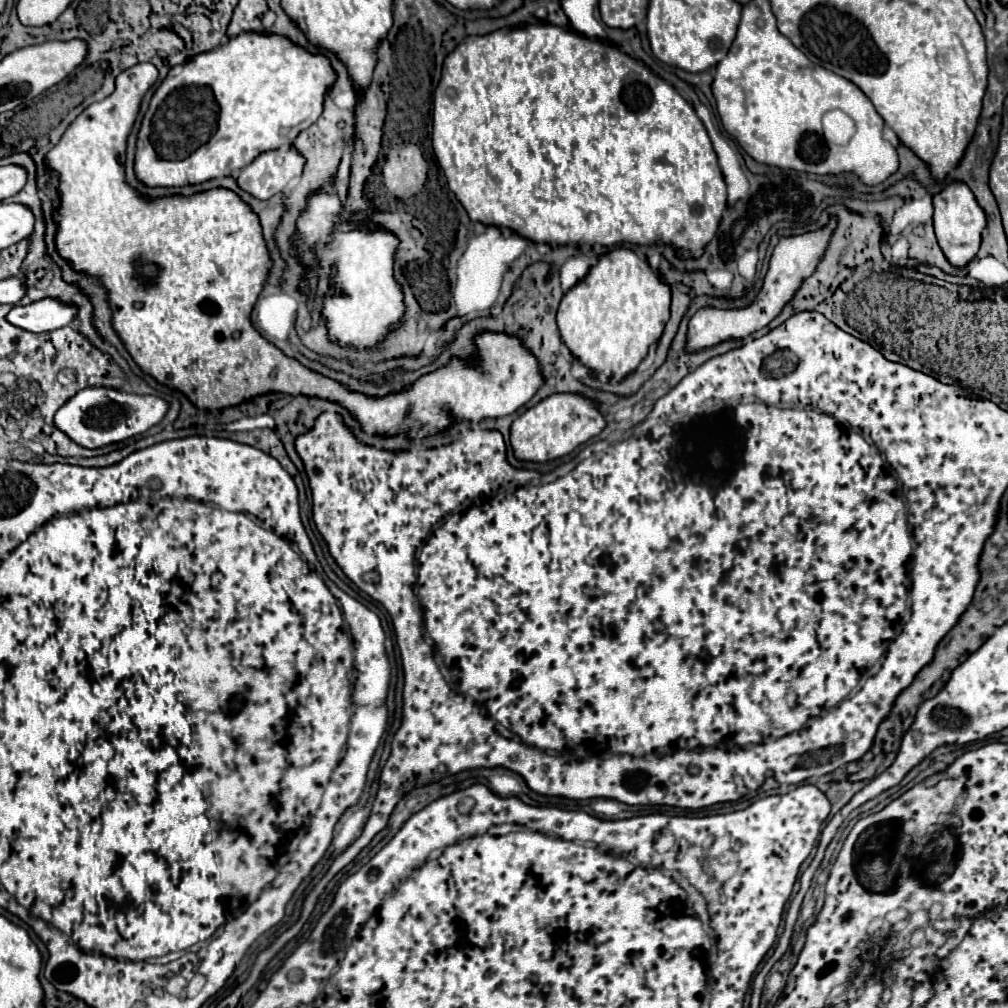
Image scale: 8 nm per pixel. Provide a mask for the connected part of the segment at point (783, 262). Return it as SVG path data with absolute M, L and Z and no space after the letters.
M828 220L828 224L820 230L806 232L800 236L784 236L776 244L770 266L764 278L764 284L752 304L746 308L732 308L732 310L720 310L720 308L700 308L688 322L688 332L686 332L686 348L690 352L698 352L698 348L714 348L714 344L722 344L726 340L742 340L760 328L768 326L780 312L782 304L786 300L794 300L794 292L802 286L802 280L806 276L814 274L814 268L818 268L818 260L826 254L826 244L830 244L830 236L834 234L834 220Z

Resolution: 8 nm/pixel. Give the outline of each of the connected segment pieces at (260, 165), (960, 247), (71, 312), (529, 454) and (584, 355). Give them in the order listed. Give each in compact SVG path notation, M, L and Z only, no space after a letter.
M294 146L276 148L262 152L254 162L250 162L236 178L240 188L250 192L260 200L268 200L282 192L290 180L302 176L306 160L294 152Z
M950 182L942 192L934 194L932 204L934 204L936 238L938 238L940 248L946 254L946 258L954 266L968 264L980 248L980 234L982 234L982 228L986 226L986 216L984 216L982 208L978 208L978 202L974 200L974 194L970 192L970 188L966 188L966 184Z
M46 298L26 306L14 306L8 312L6 320L30 332L50 332L50 330L68 326L76 318L76 314L78 314L78 308L74 304Z
M566 392L566 396L550 396L550 400L540 400L536 406L528 408L512 422L510 442L516 458L532 460L532 462L548 462L558 456L570 454L580 444L598 436L606 428L604 414L600 406L586 396L574 396Z
M614 248L600 256L598 264L590 268L586 278L582 278L562 296L558 308L558 330L562 334L564 344L586 368L594 372L604 372L610 378L622 378L636 370L640 360L646 356L650 344L654 344L660 338L668 316L670 286L636 252L632 252L630 248Z

